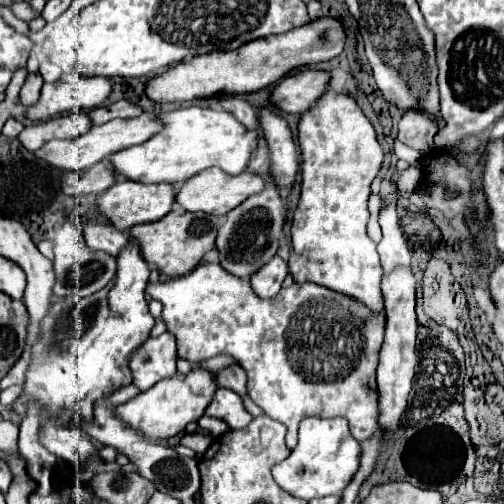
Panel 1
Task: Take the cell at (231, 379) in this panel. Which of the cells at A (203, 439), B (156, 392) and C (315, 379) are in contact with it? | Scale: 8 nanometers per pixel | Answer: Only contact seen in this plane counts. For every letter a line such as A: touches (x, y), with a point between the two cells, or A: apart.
A: apart
B: touches (215, 380)
C: touches (246, 377)

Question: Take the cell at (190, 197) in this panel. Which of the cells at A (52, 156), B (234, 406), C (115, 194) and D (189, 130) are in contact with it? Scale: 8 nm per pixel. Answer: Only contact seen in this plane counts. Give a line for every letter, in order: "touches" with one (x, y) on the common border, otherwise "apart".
A: apart
B: apart
C: touches (175, 194)
D: touches (212, 167)

